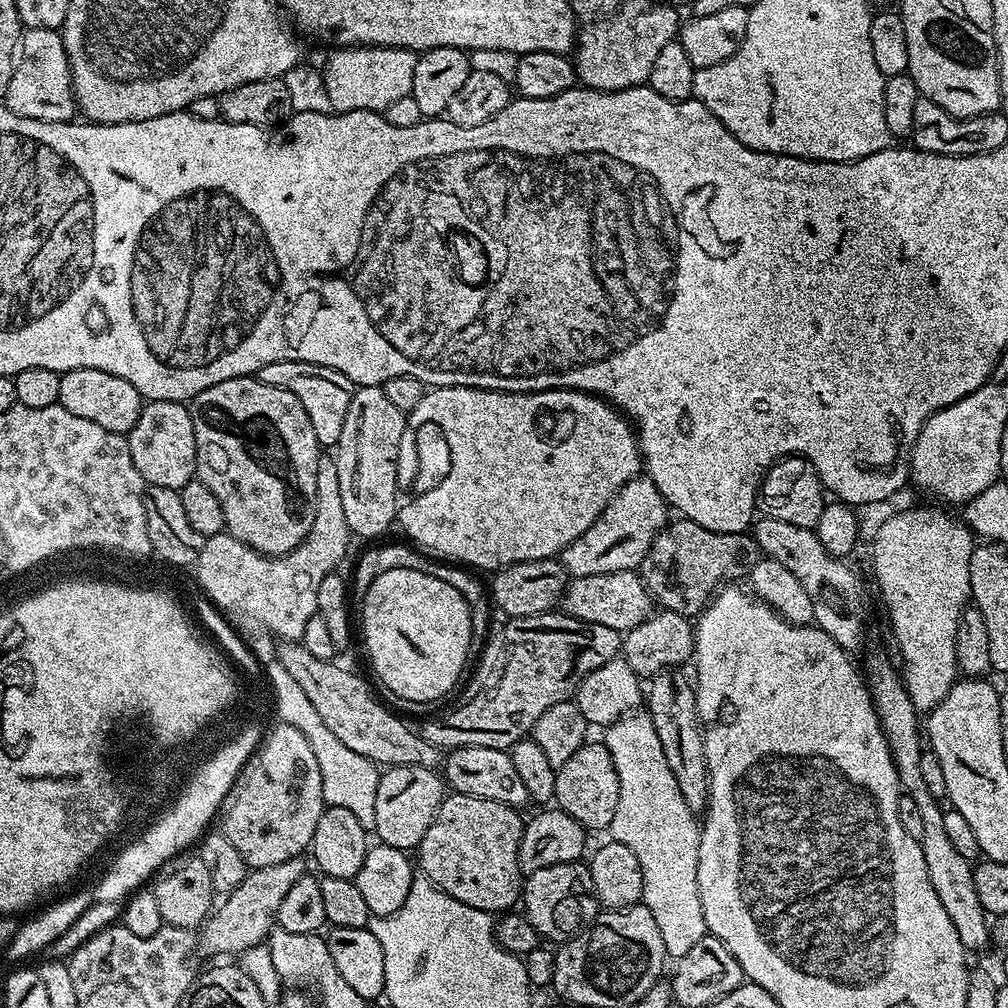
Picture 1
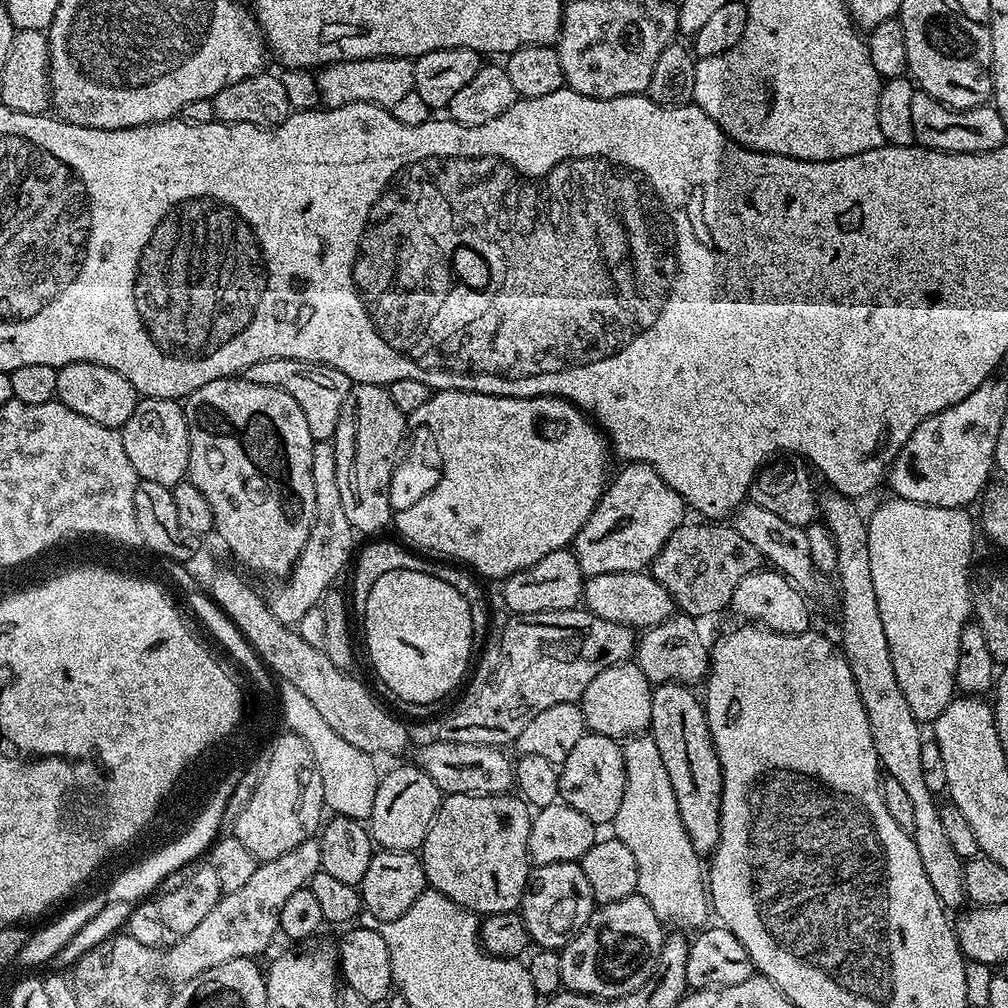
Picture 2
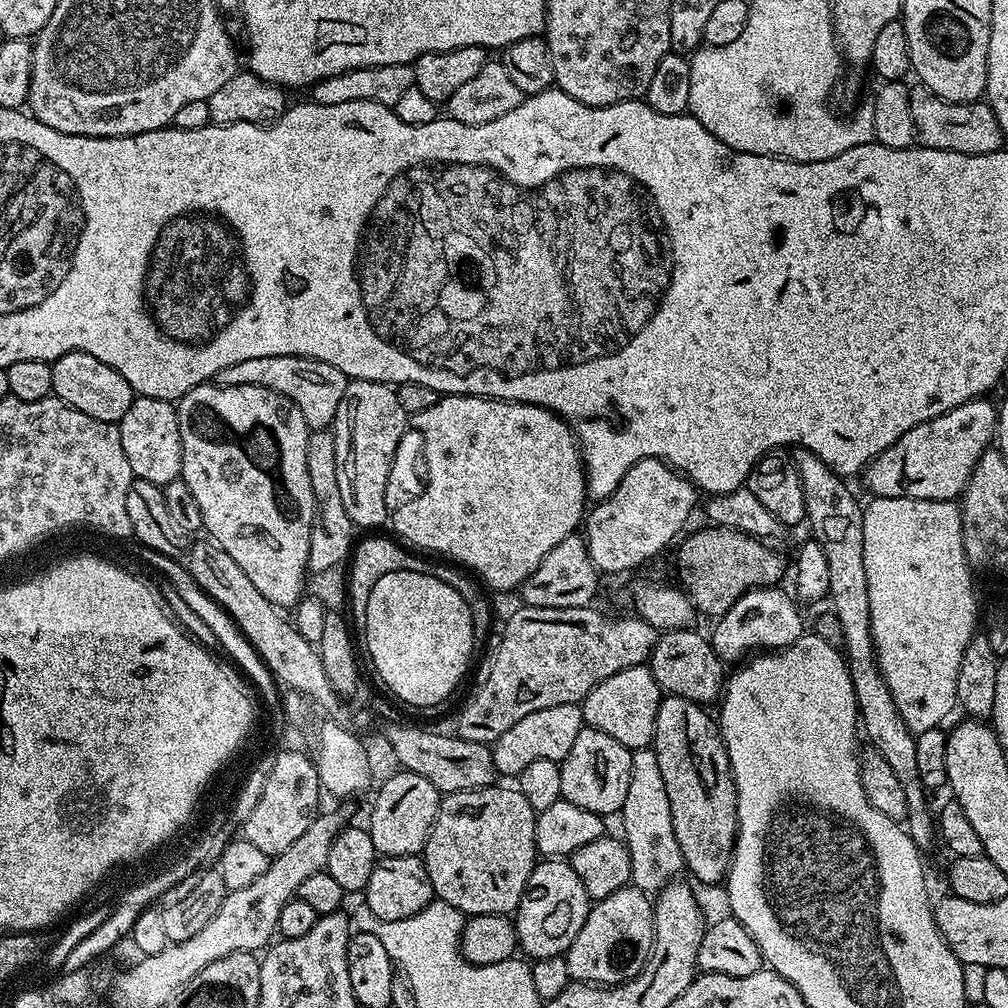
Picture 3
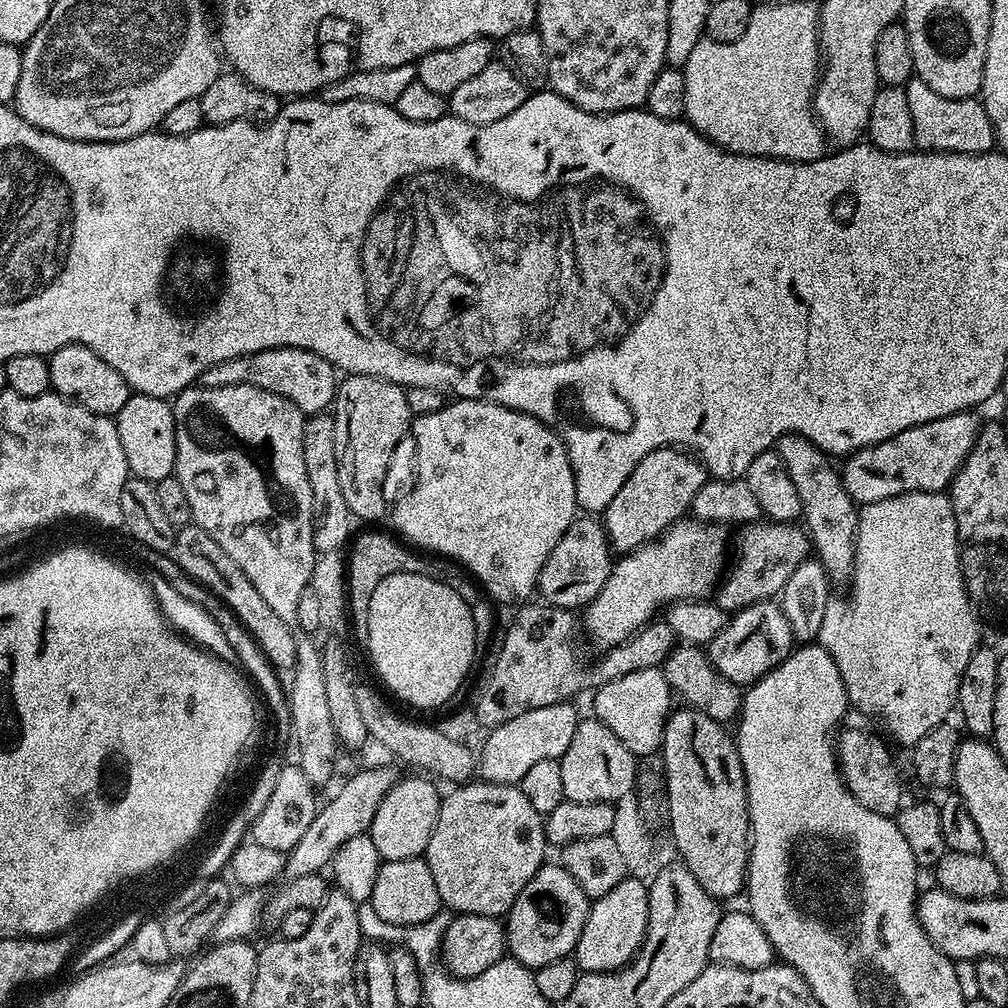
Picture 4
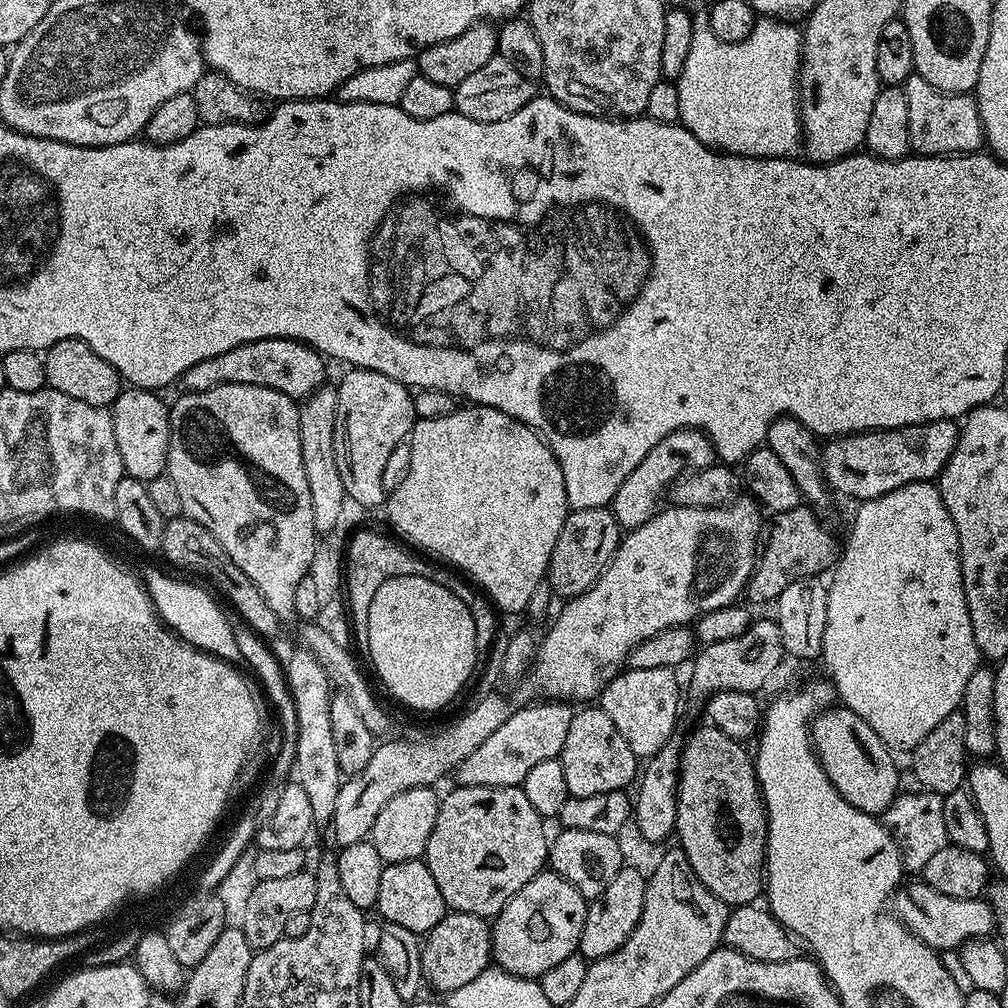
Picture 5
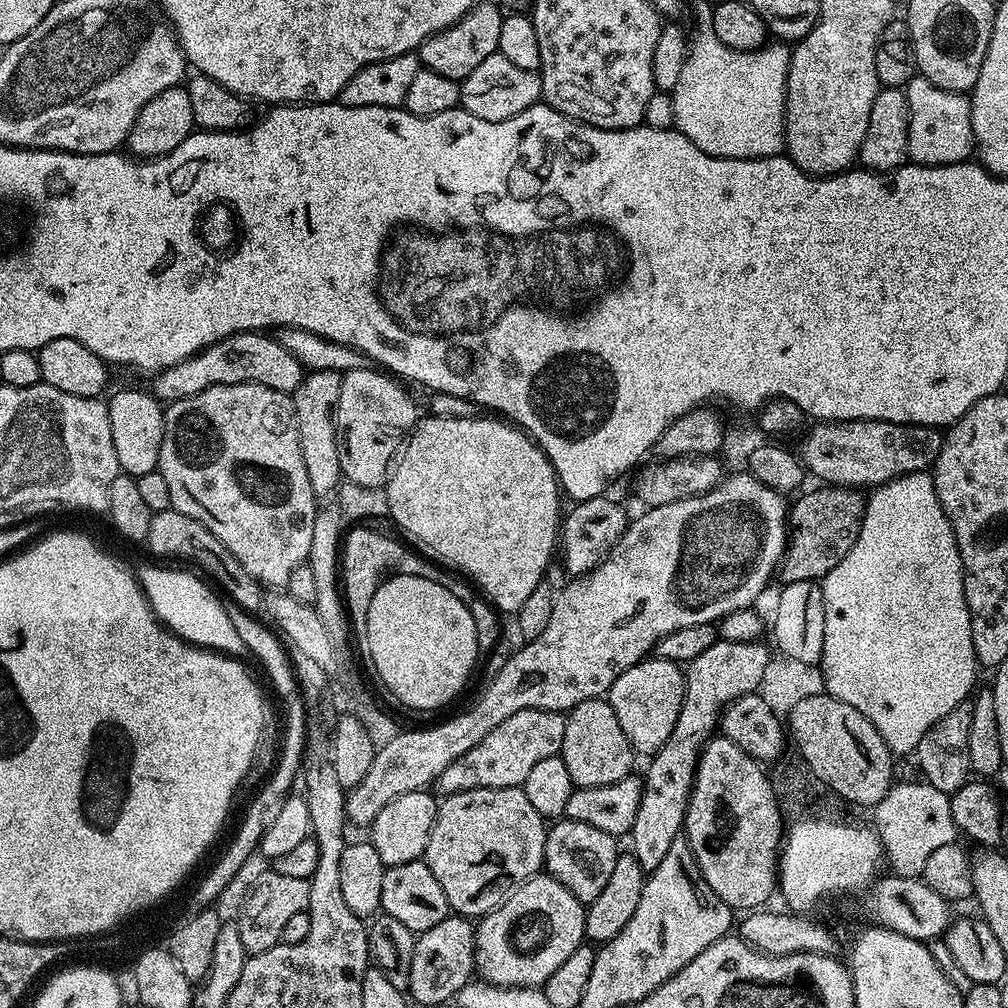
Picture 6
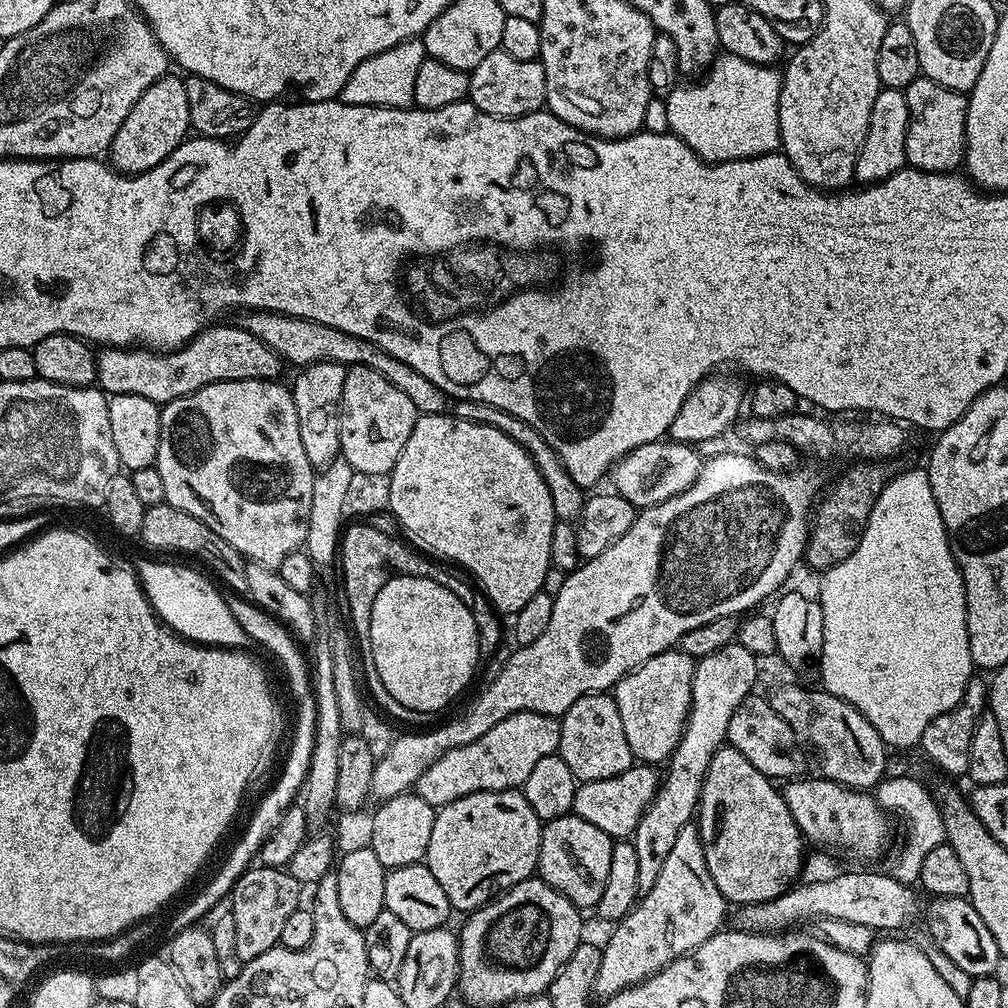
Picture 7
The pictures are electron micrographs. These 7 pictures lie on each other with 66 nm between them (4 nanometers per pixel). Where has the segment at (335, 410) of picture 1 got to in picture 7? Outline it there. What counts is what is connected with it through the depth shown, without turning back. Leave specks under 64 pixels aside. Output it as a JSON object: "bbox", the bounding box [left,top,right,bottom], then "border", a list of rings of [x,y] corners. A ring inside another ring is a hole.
{"bbox":[96,323,282,406],"border":[[[217,323],[202,332],[197,332],[193,340],[189,340],[183,348],[157,354],[152,350],[125,350],[105,347],[96,358],[96,384],[108,396],[118,394],[138,394],[142,398],[150,398],[150,402],[161,406],[172,400],[182,398],[186,394],[194,394],[202,390],[202,386],[210,386],[214,382],[234,382],[235,380],[276,380],[279,377],[282,361],[266,342],[258,342],[254,334],[239,326]]]}

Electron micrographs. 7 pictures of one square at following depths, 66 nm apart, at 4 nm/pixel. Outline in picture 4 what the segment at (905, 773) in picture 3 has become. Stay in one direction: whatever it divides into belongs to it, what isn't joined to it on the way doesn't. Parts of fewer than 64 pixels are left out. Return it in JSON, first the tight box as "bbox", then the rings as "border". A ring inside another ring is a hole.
{"bbox":[774,435,860,585],"border":[[[786,435],[776,441],[774,451],[782,458],[786,474],[790,474],[790,482],[794,482],[798,489],[798,498],[802,498],[802,524],[829,581],[833,585],[851,585],[856,561],[856,527],[860,518],[858,505],[846,490],[843,475],[832,469],[833,461],[828,453],[814,446],[814,442],[805,436]]]}

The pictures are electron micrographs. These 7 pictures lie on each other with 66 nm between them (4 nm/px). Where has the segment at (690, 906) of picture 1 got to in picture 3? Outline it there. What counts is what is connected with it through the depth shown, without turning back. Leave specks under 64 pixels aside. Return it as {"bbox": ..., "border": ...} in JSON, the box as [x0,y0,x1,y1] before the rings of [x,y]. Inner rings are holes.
{"bbox":[622,747,685,894],"border":[[[651,747],[638,748],[632,752],[630,790],[626,790],[623,816],[622,839],[632,859],[631,883],[649,894],[659,893],[665,884],[677,879],[685,867],[678,838],[674,836],[674,822],[670,818],[670,798],[666,798],[666,785],[662,782],[658,758]]]}

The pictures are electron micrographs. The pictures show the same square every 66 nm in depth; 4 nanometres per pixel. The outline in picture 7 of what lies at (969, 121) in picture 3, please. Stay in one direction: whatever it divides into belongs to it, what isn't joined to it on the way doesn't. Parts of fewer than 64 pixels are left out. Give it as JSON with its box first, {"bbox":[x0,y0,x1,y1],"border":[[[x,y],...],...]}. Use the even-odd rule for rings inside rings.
{"bbox":[903,74,968,173],"border":[[[923,74],[910,82],[903,93],[910,110],[910,122],[906,130],[907,167],[923,172],[955,173],[964,162],[968,96],[950,90]]]}

